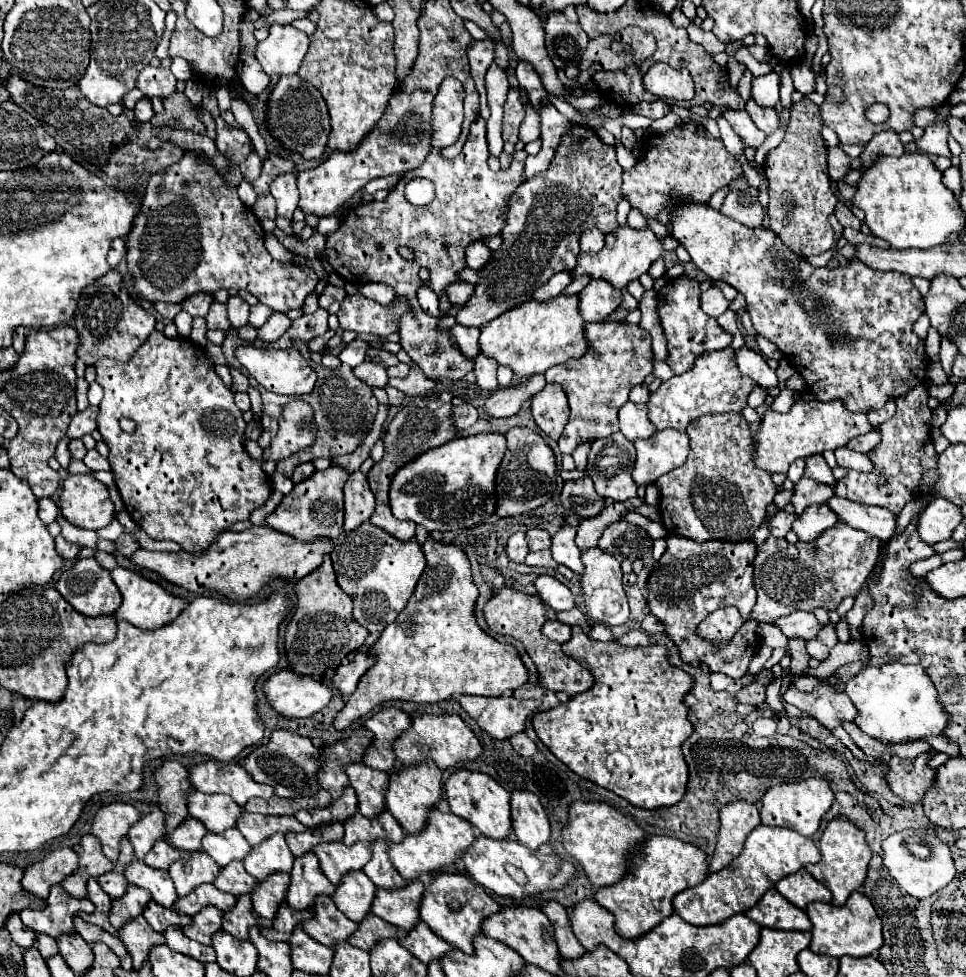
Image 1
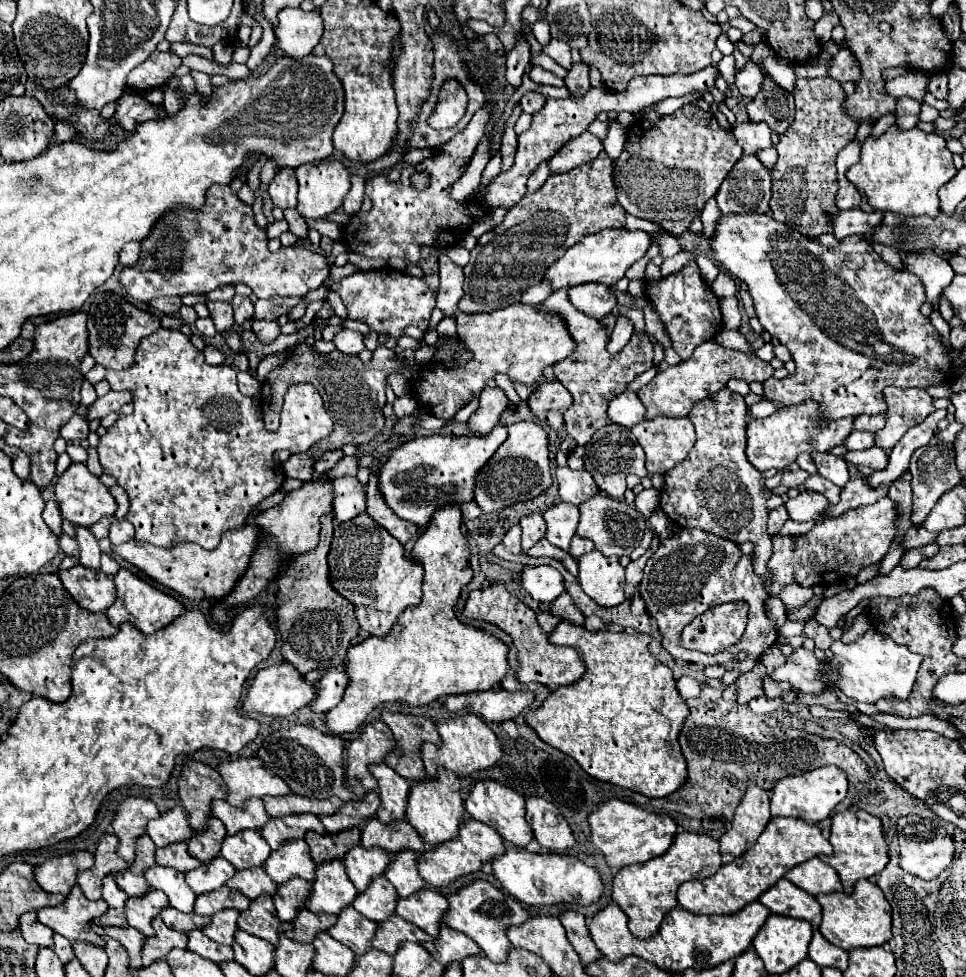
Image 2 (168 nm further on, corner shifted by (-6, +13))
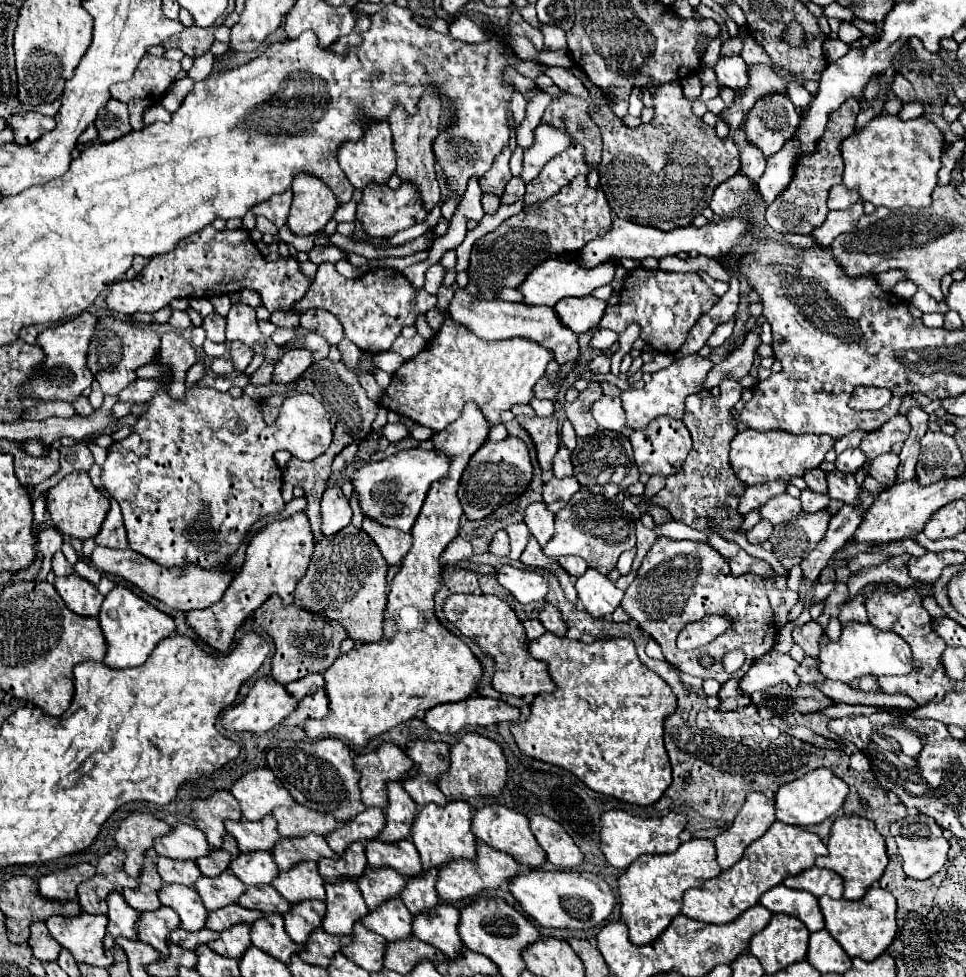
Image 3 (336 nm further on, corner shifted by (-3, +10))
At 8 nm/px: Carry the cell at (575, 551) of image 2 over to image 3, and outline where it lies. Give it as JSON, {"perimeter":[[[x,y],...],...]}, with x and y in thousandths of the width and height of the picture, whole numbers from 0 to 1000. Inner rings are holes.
{"perimeter":[[[581,570],[577,572],[577,576],[591,589],[591,591],[601,591],[606,584],[608,584],[608,578],[604,572],[597,572],[597,570]]]}

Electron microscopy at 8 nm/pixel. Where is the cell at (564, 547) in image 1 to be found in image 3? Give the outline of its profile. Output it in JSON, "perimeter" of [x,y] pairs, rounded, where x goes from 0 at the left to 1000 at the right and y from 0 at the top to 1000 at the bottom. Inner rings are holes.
{"perimeter":[[[550,515],[543,521],[543,537],[548,546],[558,554],[558,558],[564,558],[566,552],[572,550],[575,544],[575,527],[564,521],[564,515]]]}

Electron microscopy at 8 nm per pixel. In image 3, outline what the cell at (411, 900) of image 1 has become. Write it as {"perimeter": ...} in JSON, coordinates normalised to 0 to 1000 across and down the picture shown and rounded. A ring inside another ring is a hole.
{"perimeter":[[[457,924],[457,928],[450,928],[450,934],[428,941],[428,955],[432,961],[459,973],[465,982],[475,982],[481,971],[473,953],[475,937],[473,928]]]}

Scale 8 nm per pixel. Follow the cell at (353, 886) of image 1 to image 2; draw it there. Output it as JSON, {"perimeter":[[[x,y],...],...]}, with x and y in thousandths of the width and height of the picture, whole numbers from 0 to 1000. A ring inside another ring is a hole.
{"perimeter":[[[389,897],[381,905],[381,909],[366,919],[364,927],[381,942],[393,944],[408,936],[410,919],[412,917],[408,913],[408,907],[398,897]]]}

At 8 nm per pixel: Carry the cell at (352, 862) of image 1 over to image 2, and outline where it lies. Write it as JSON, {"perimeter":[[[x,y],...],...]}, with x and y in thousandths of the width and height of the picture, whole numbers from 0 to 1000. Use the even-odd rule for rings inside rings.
{"perimeter":[[[375,866],[362,868],[354,878],[358,895],[371,909],[371,913],[377,913],[377,907],[383,905],[385,897],[395,895],[402,882],[404,874],[398,872],[395,868],[375,868]]]}

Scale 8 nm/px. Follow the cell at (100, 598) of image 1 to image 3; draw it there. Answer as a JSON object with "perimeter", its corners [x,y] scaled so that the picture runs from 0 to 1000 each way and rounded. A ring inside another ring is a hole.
{"perimeter":[[[78,586],[71,591],[57,593],[57,603],[67,615],[67,619],[84,632],[100,632],[100,625],[109,613],[98,599]]]}

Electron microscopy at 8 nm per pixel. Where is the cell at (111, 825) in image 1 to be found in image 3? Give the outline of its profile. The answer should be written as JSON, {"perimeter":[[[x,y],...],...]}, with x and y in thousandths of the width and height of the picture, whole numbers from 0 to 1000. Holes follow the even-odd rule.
{"perimeter":[[[138,832],[134,838],[129,838],[119,855],[121,865],[125,865],[131,873],[129,879],[129,892],[134,898],[142,900],[148,889],[148,875],[154,867],[158,867],[158,861],[163,857],[169,857],[177,851],[177,846],[158,836],[156,832]]]}

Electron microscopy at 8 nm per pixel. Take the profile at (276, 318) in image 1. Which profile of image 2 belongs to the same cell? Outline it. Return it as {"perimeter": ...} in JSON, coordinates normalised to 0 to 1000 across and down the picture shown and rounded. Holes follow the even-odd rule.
{"perimeter":[[[265,328],[263,332],[261,332],[261,338],[265,340],[265,344],[267,344],[267,348],[271,350],[271,352],[280,352],[288,342],[290,342],[290,334],[288,334],[288,330],[275,330],[275,328]]]}

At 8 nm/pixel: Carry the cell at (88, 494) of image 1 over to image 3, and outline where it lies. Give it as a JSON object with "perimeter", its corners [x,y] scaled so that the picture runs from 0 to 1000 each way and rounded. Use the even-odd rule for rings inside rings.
{"perimeter":[[[78,482],[69,486],[63,494],[59,494],[55,501],[51,501],[49,509],[49,525],[55,533],[55,537],[67,548],[67,550],[80,550],[84,554],[98,552],[105,535],[113,523],[113,513],[100,503],[100,498],[94,494],[92,486],[88,482]]]}

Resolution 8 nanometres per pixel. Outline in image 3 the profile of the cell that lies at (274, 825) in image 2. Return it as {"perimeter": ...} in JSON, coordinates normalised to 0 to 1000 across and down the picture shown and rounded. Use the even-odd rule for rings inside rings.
{"perimeter":[[[316,855],[316,859],[291,859],[287,863],[287,871],[283,871],[283,879],[291,892],[299,892],[312,881],[330,881],[334,877],[351,879],[332,855]]]}

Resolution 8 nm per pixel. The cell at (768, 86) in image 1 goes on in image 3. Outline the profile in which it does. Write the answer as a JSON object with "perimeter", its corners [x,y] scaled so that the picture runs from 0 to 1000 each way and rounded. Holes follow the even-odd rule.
{"perimeter":[[[757,56],[757,58],[744,58],[744,62],[738,69],[742,77],[744,87],[753,87],[757,91],[767,91],[773,87],[773,64],[767,60],[767,56]]]}

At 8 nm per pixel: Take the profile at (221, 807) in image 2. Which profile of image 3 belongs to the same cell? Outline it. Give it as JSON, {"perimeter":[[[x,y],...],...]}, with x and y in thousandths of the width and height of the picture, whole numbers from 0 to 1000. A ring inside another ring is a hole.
{"perimeter":[[[276,834],[270,842],[237,840],[235,851],[245,859],[249,873],[283,871],[285,863],[291,859],[291,855],[287,853],[287,840],[281,834]]]}

